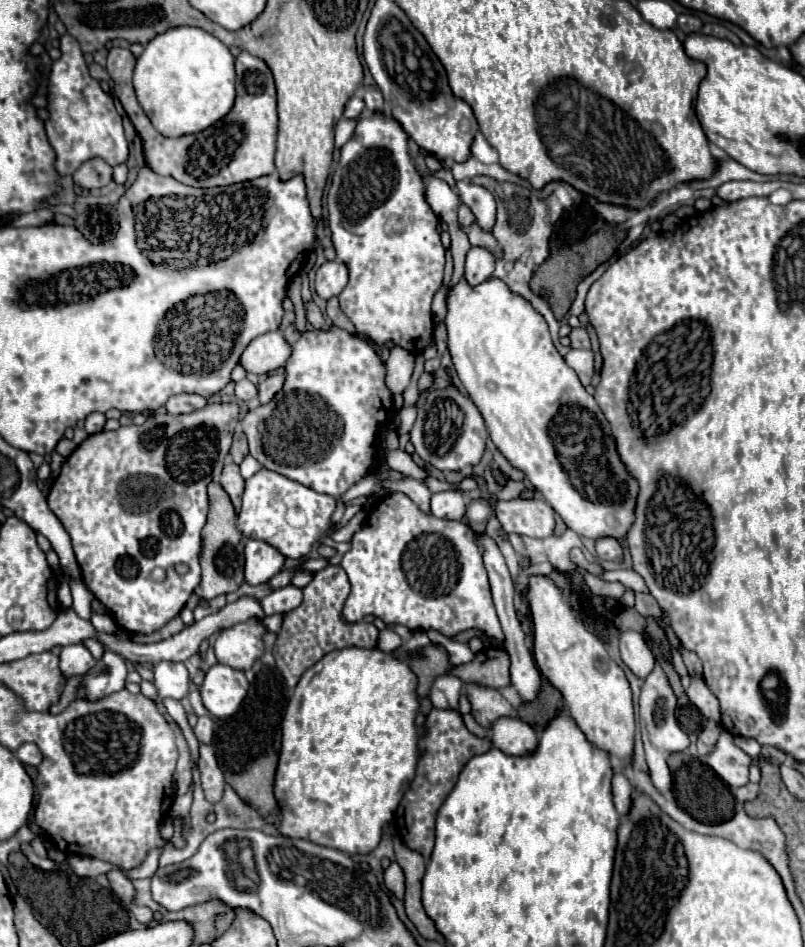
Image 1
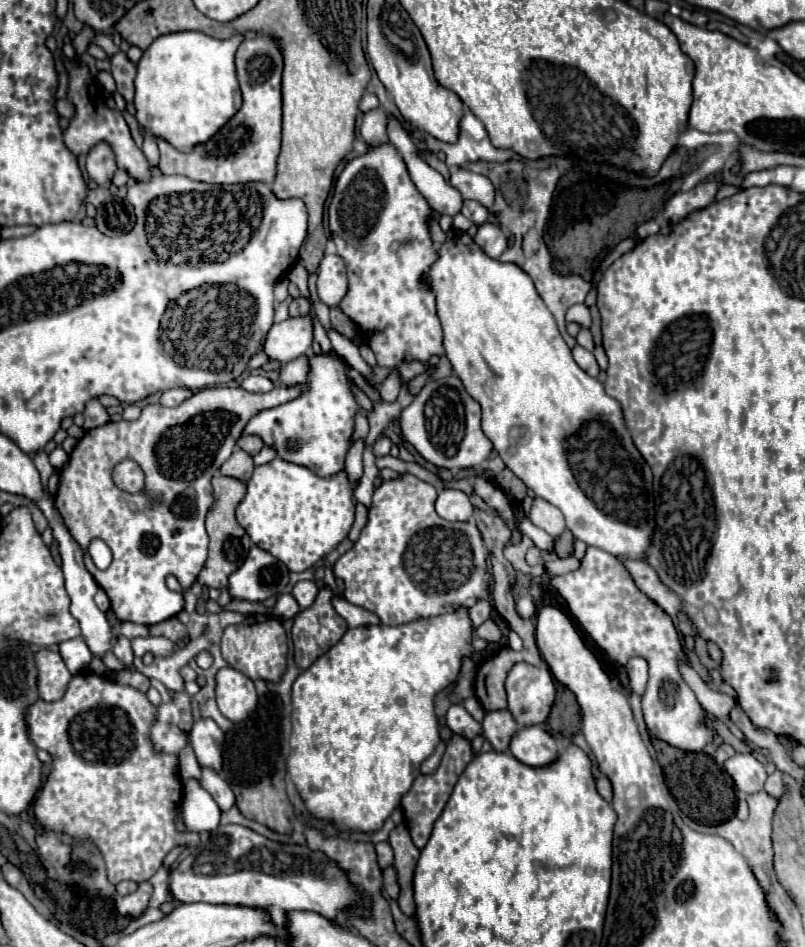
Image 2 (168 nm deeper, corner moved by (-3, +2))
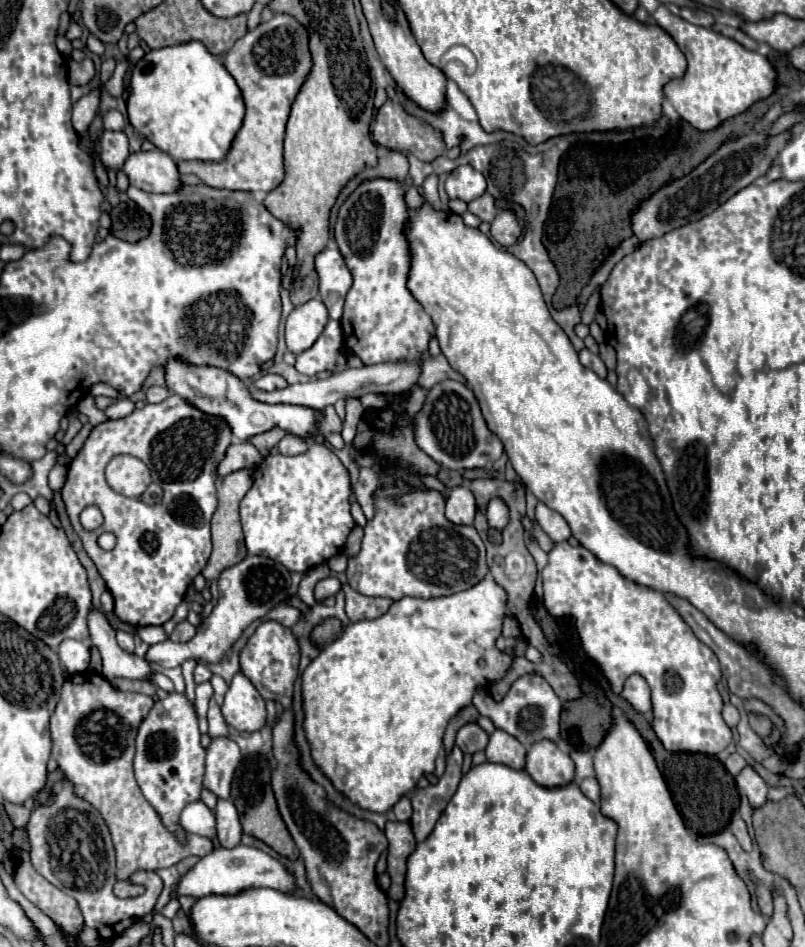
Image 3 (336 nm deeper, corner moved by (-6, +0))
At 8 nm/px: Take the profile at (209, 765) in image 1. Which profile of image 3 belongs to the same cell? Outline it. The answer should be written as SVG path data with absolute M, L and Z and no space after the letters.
M220 798L214 814L216 814L216 832L220 846L236 846L242 836L242 826L234 802L230 798L228 800Z

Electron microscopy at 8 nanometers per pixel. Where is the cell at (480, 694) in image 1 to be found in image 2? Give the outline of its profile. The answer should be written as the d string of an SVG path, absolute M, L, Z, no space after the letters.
M507 710L487 712L483 720L483 736L491 742L495 752L507 752L511 738L517 734L519 726Z

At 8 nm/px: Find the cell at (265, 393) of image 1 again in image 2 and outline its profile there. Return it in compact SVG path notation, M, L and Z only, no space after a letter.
M299 356L281 368L281 382L285 386L307 382L307 376L309 376L309 356Z

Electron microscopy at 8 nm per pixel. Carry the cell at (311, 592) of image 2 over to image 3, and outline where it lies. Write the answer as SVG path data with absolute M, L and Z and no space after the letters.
M324 578L316 584L314 588L314 598L316 600L324 600L328 596L334 596L340 590L340 580L338 578Z

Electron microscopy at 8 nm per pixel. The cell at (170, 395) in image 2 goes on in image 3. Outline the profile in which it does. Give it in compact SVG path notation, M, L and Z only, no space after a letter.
M152 386L152 388L148 388L148 392L146 392L146 400L148 400L148 402L164 402L170 394L172 394L172 392L170 392L168 388Z

